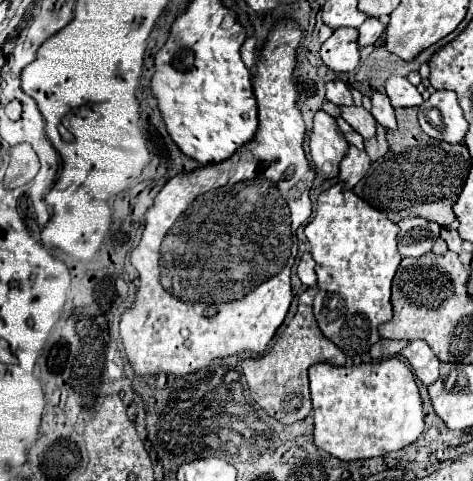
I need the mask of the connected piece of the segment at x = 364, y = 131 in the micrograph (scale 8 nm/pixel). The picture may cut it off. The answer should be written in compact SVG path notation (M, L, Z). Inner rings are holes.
M351 105L351 107L341 107L341 117L343 117L357 133L361 133L365 139L369 139L369 137L375 135L375 119L373 119L373 115L371 115L367 109L355 107L355 105Z

